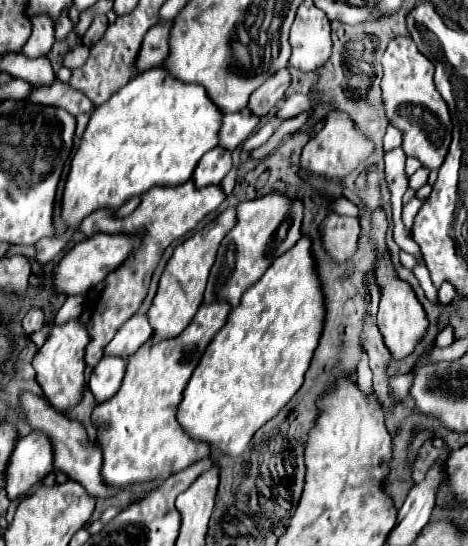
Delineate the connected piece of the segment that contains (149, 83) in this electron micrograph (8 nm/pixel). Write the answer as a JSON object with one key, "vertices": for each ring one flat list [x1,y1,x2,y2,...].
{"vertices":[[160,66,132,78,122,90,112,94,108,102,92,112,80,146,72,156,72,168,66,176,60,212,66,228,76,232,82,224,82,218,90,216,94,210,118,210,130,198,146,194,152,186,176,186,190,180,198,160,218,144,220,120,220,110,212,104,204,86,200,84,184,84,172,78]]}

